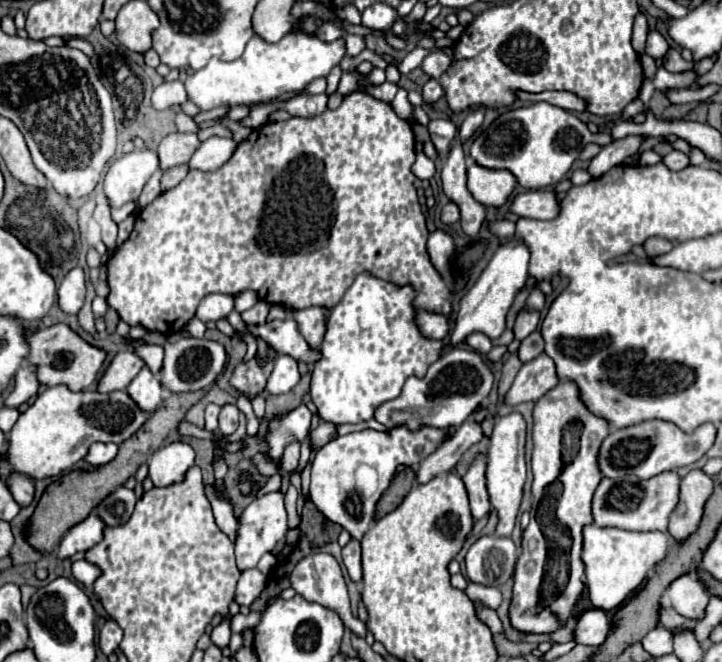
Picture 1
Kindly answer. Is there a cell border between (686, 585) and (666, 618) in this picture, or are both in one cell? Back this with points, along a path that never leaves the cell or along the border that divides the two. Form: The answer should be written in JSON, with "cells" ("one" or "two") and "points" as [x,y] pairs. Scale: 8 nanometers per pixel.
{"cells":"two","points":[[667,604],[672,606],[676,613],[679,613],[682,617],[696,620],[697,622]]}

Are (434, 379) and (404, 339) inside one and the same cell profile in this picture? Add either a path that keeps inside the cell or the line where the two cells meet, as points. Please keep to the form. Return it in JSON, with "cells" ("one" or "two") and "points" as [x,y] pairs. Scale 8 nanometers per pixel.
{"cells":"two","points":[[398,397],[402,392],[405,382],[413,376],[424,377],[430,365],[433,365],[434,361],[437,361],[445,353],[445,350]]}

